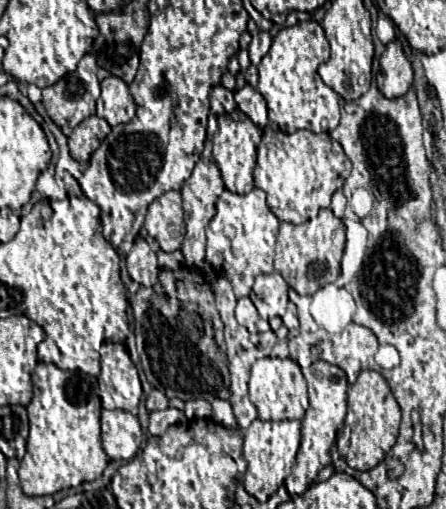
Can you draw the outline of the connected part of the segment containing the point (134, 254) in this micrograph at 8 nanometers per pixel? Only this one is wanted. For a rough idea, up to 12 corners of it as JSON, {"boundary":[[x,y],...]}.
{"boundary":[[136,239],[126,269],[130,277],[150,287],[158,281],[156,253]]}

